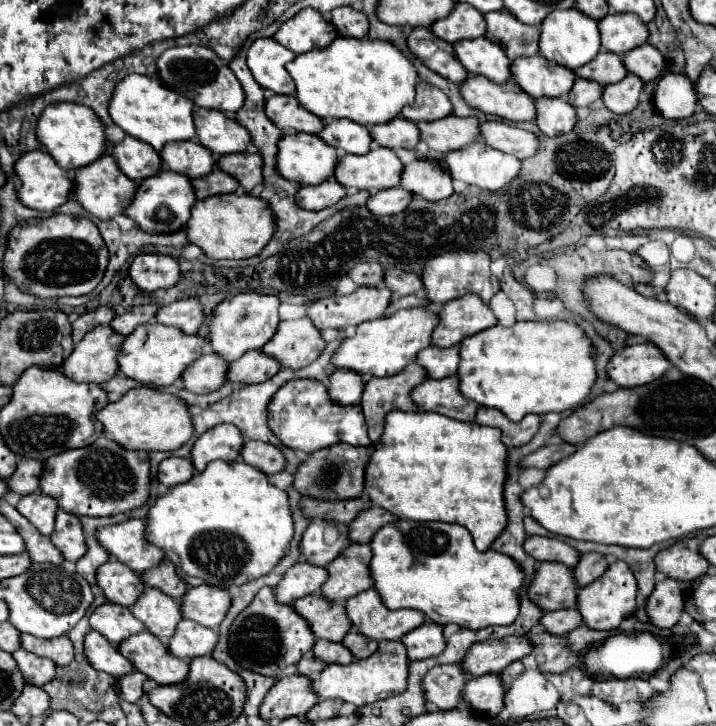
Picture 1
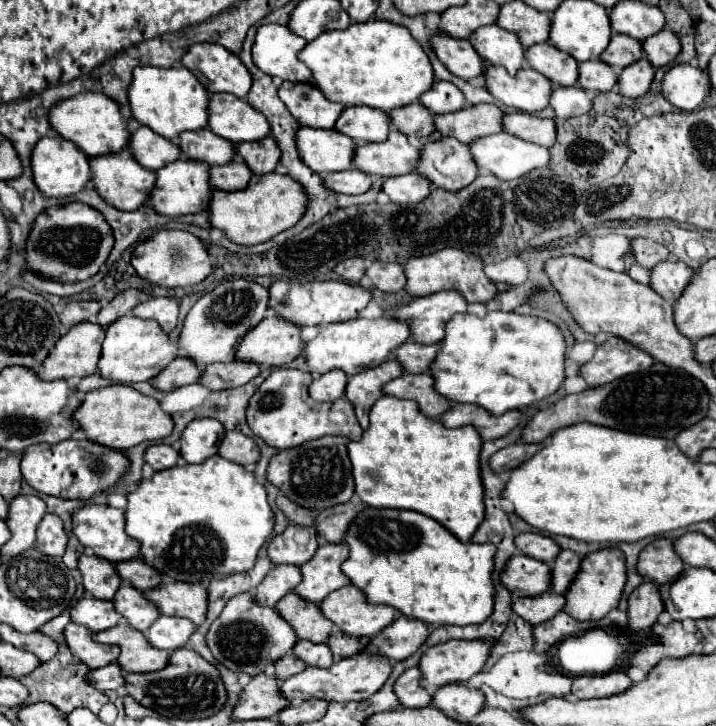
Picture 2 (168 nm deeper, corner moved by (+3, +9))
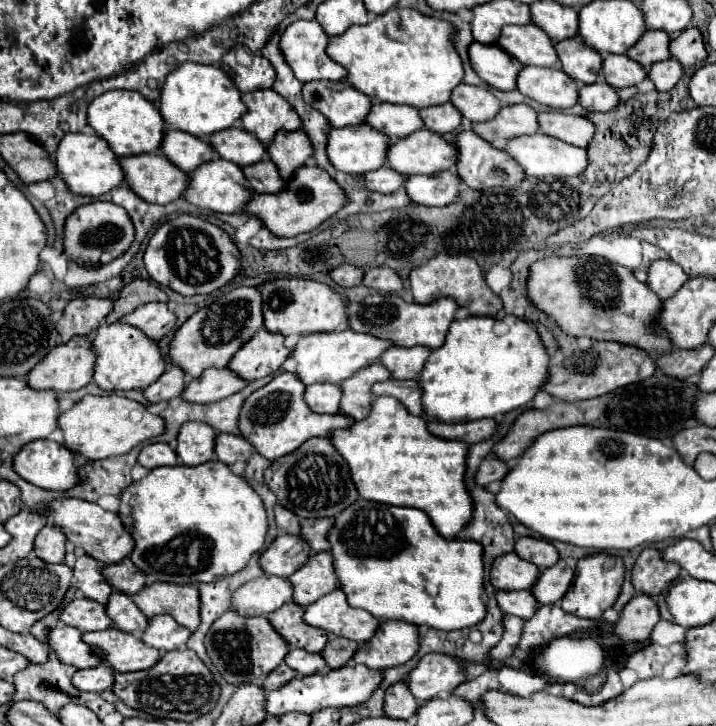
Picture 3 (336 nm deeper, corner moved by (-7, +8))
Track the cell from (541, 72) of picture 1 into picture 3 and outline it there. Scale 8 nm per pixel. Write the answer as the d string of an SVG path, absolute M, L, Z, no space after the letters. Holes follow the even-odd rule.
M573 36L557 42L557 54L563 64L563 70L581 84L595 84L601 80L603 58L591 46L581 40L581 36Z

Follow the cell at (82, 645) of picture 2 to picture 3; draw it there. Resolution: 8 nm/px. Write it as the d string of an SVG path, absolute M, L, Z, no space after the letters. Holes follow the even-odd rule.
M69 626L51 628L49 648L57 654L57 658L63 664L71 664L75 668L91 668L101 662L101 658L81 640L81 632L77 628Z

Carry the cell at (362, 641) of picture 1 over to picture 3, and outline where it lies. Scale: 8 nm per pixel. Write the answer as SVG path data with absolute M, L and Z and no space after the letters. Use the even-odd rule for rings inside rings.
M333 636L333 638L327 642L327 646L323 648L321 656L323 656L323 660L327 660L327 666L329 666L331 670L335 670L335 668L343 668L343 666L353 658L353 654L355 654L357 648L359 648L357 642L351 642L351 640L347 640L347 638Z

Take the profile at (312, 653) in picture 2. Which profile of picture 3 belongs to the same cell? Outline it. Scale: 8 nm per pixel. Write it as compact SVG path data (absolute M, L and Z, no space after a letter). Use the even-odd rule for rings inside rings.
M293 648L289 650L289 654L285 656L285 662L289 668L293 668L299 676L309 676L309 674L321 674L327 670L325 660L321 658L321 654L309 654L303 652L301 648Z

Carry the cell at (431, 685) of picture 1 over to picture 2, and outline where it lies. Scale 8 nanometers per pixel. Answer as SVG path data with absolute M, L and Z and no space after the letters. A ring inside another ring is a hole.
M419 667L407 669L395 683L395 693L403 707L427 707L433 701L433 693L421 687L421 671Z

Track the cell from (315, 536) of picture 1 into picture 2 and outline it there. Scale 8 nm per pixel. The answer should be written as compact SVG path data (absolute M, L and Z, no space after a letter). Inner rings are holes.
M289 525L269 543L269 557L275 565L289 563L301 567L301 563L307 563L313 557L313 551L317 551L317 547L319 541L315 527Z

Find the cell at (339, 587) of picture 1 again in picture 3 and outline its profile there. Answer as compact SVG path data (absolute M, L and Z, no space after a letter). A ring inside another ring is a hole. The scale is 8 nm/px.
M317 552L307 558L307 562L289 576L293 586L293 602L299 606L309 606L323 594L339 588L337 576L333 572L333 556L327 552Z

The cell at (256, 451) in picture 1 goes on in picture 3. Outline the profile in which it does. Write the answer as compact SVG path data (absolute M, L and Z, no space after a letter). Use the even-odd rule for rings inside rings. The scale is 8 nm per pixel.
M217 434L215 436L215 456L223 464L233 464L235 460L247 462L251 456L251 444L243 440L241 436L227 436L227 434Z

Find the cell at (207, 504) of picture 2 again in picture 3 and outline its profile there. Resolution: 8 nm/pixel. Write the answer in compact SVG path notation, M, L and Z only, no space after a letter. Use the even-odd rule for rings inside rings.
M209 460L199 466L153 468L147 476L127 486L119 498L121 504L117 514L135 540L129 560L145 572L147 582L197 584L231 576L243 570L265 542L267 514L261 498L241 476L235 476L229 466L219 460Z

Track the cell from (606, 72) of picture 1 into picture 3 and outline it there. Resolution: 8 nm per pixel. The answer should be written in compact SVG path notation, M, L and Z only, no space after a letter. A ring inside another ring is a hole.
M647 30L643 34L643 38L627 52L627 56L649 68L651 64L667 60L671 56L669 42L671 42L671 36L667 32L663 32L663 30Z

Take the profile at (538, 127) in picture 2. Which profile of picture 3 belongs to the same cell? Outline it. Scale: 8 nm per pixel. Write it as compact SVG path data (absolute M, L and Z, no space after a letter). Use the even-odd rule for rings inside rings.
M565 112L539 114L539 126L545 134L579 148L587 148L595 136L595 124L591 120L587 120L585 116L573 116Z

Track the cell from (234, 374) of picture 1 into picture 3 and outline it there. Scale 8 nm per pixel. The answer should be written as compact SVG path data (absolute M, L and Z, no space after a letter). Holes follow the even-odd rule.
M209 368L207 372L203 372L203 376L187 382L181 398L191 404L211 404L243 390L245 384L245 380L235 376L227 368Z

